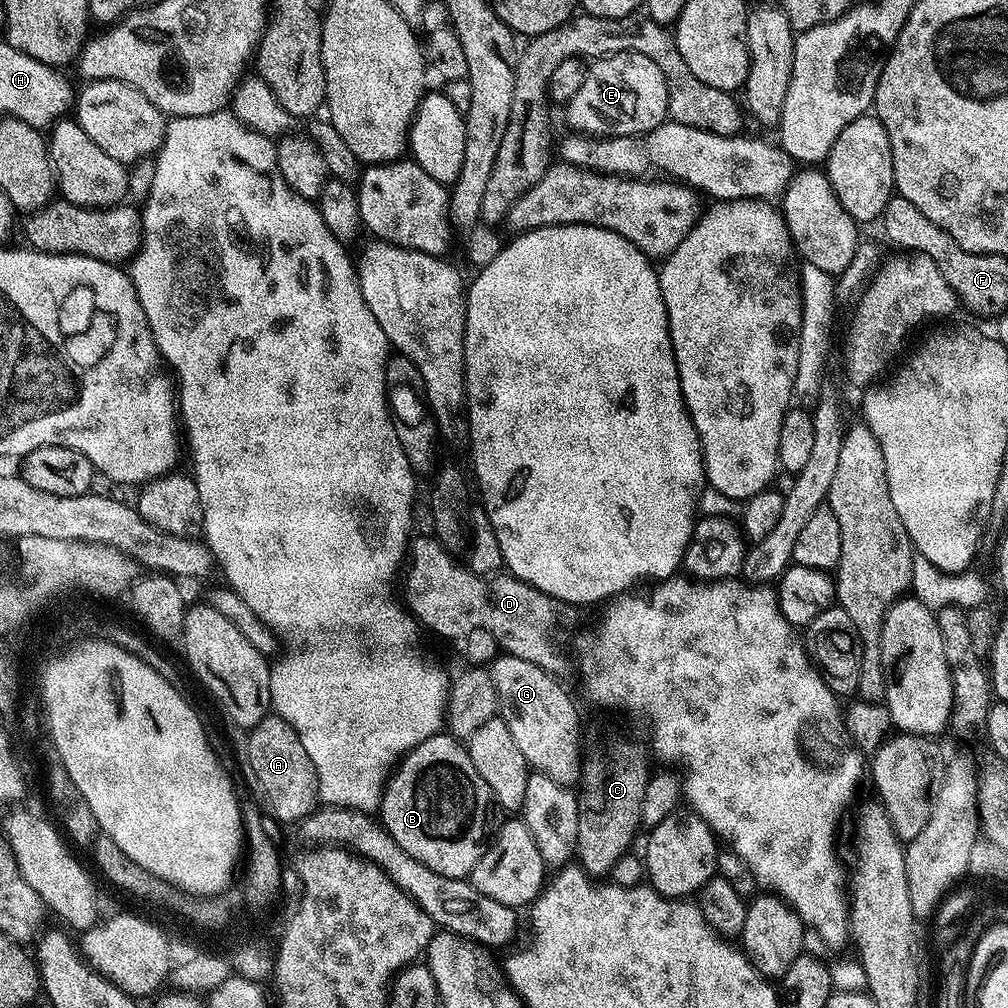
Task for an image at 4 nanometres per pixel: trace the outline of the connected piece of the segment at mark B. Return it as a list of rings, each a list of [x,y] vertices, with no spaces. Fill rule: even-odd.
[[[437,734],[414,746],[393,767],[378,819],[410,858],[430,866],[434,874],[462,880],[471,877],[490,843],[492,808],[490,786],[474,770],[467,747],[451,734]]]

